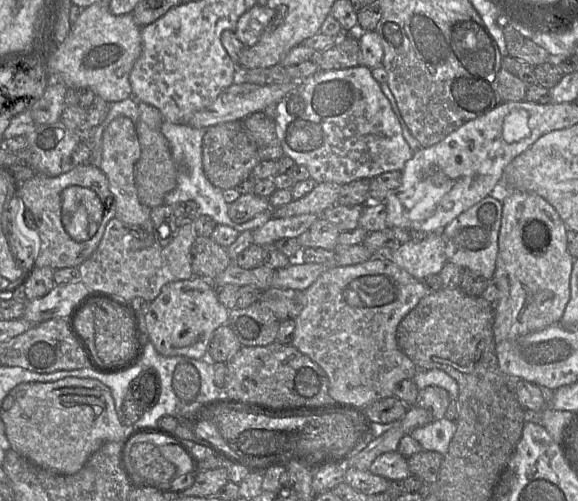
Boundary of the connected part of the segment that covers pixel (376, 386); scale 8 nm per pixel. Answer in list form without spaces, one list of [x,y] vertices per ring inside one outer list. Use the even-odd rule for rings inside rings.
[[[373,254],[372,258],[358,264],[327,269],[304,294],[306,306],[295,319],[292,345],[325,371],[332,401],[367,407],[394,396],[398,382],[414,378],[417,367],[398,347],[396,331],[401,320],[428,294],[424,281],[398,267],[388,256]]]

